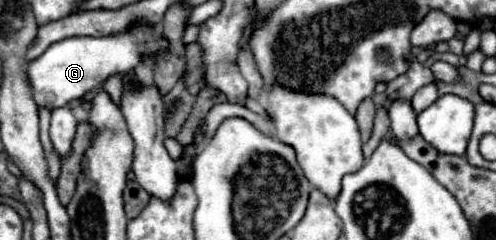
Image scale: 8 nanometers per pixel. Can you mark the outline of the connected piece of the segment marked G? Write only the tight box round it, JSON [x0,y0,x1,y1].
[25,25,161,111]

